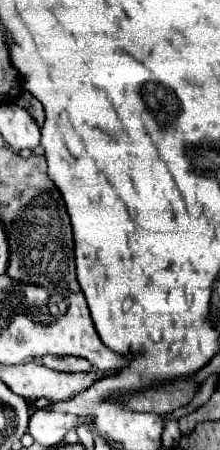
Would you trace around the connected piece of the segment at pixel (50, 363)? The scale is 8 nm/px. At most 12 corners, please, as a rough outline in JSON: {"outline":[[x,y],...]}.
{"outline":[[43,356],[47,368],[59,372],[91,372],[77,356]]}

